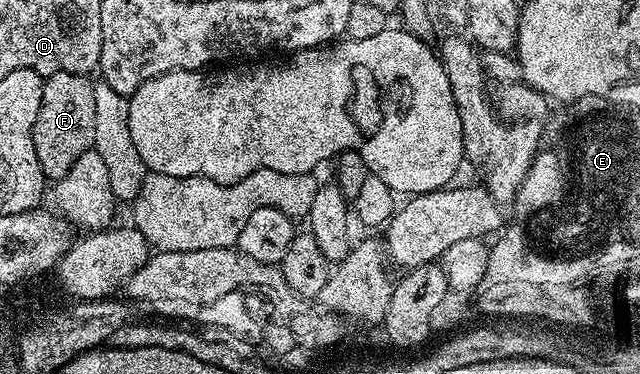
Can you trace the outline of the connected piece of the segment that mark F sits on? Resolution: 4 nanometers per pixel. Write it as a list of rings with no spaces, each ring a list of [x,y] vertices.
[[[58,71],[52,75],[46,76],[43,80],[43,92],[41,93],[41,109],[37,109],[37,121],[33,125],[33,145],[37,149],[37,161],[41,161],[41,169],[44,176],[48,180],[58,181],[65,177],[67,173],[73,168],[73,163],[77,161],[79,157],[87,150],[94,148],[95,145],[95,122],[97,121],[97,113],[93,106],[93,89],[95,83],[90,80],[87,75],[78,75],[77,73],[65,73],[64,71]]]

